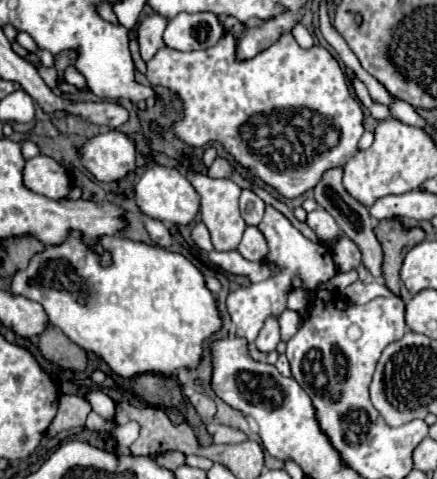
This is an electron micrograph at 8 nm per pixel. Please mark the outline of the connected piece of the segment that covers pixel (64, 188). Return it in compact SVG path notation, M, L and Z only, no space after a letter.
M42 154L26 162L24 186L50 200L62 200L70 192L70 180L64 166Z

